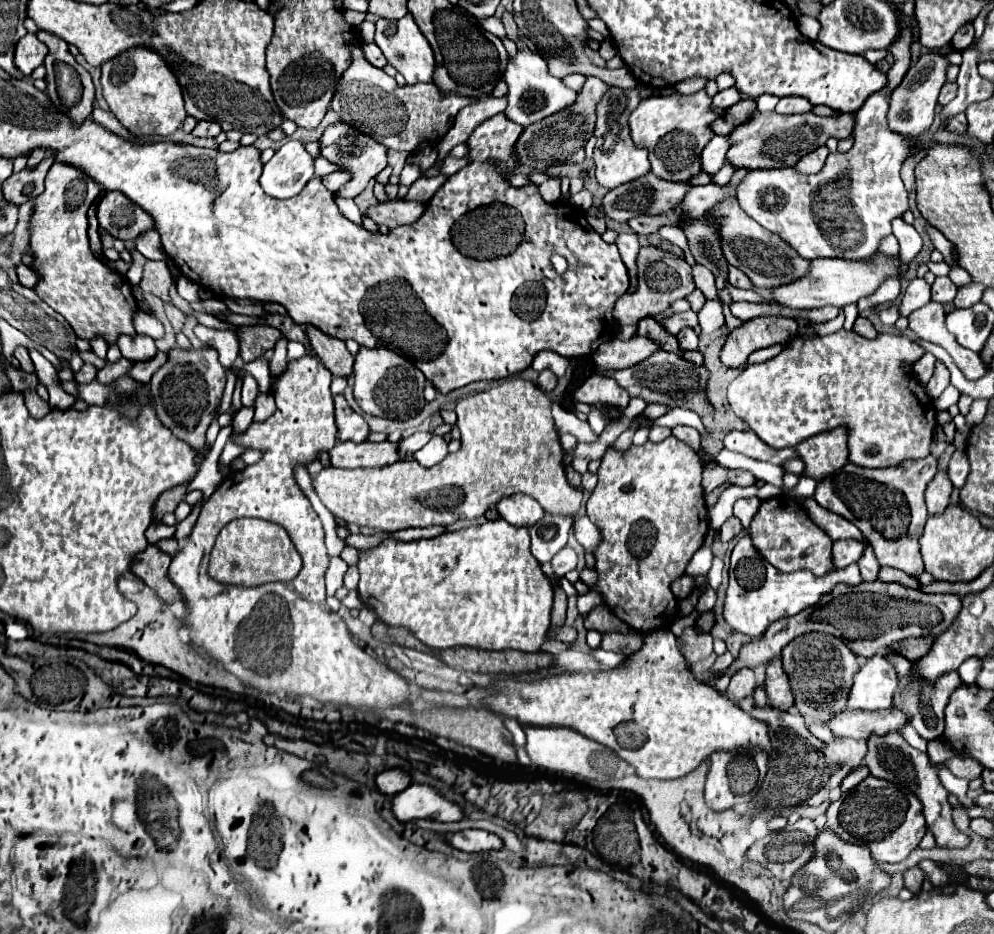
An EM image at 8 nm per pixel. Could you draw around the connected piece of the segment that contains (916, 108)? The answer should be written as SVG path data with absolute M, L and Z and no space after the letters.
M929 52L919 56L919 60L909 68L909 72L905 74L903 82L897 86L897 90L889 96L889 128L901 134L911 134L917 136L923 130L927 130L933 122L933 114L935 114L935 104L937 104L937 96L941 86L945 84L945 72L949 68L949 60L947 54L939 54L939 52Z

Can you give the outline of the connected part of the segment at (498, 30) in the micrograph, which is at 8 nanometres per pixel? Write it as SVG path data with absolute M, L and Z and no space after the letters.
M487 18L487 22L485 22L485 20L481 22L481 26L483 26L487 32L499 36L501 40L507 36L507 34L505 34L505 28L503 28L503 24L501 24L501 20L497 20L497 18Z

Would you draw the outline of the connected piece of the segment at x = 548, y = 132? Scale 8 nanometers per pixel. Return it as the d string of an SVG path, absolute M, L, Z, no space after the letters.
M589 76L581 94L577 96L577 104L567 108L567 112L557 112L555 116L549 116L547 120L535 122L523 130L517 142L517 160L521 166L529 170L543 172L549 166L555 164L577 164L585 160L585 142L593 136L593 124L595 124L595 104L599 102L601 94L607 90L607 84L599 78Z

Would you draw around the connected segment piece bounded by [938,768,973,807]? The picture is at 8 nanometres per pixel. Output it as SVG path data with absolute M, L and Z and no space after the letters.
M940 768L938 776L941 784L949 793L957 796L959 801L965 806L971 807L973 802L968 800L966 796L969 781L955 777L947 768Z

